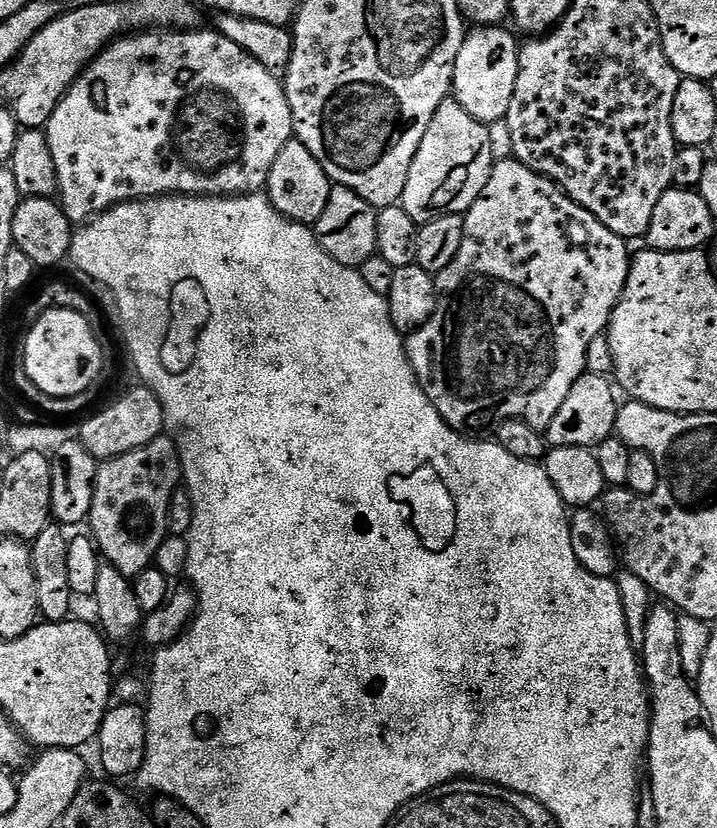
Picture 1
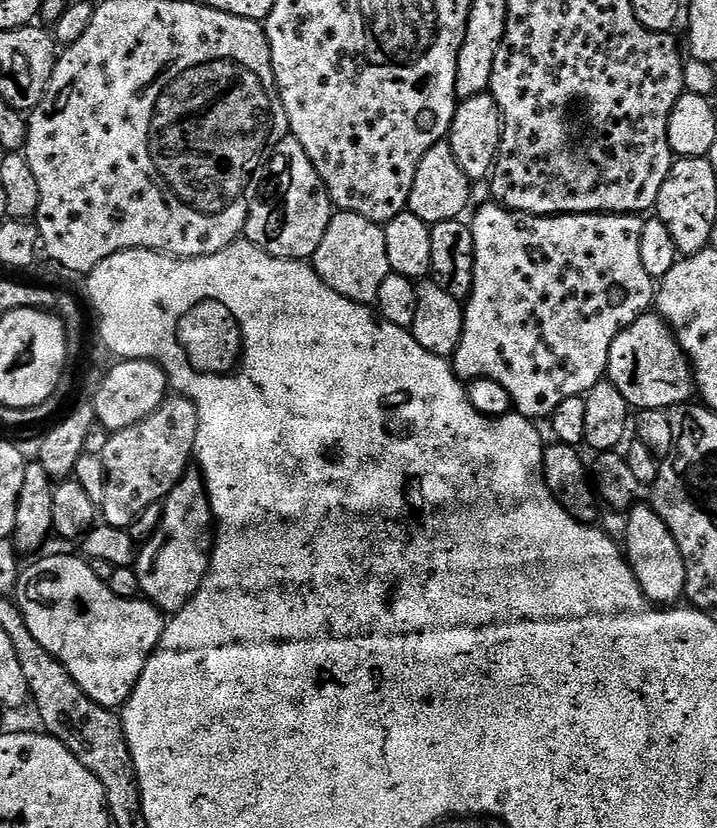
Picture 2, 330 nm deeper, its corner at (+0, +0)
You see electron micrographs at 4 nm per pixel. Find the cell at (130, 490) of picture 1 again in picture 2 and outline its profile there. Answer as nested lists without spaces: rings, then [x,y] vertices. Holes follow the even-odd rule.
[[[179,394],[165,398],[159,410],[142,422],[111,433],[102,457],[106,466],[103,523],[128,529],[146,506],[161,503],[170,495],[193,463],[197,434],[198,410],[192,400]]]

